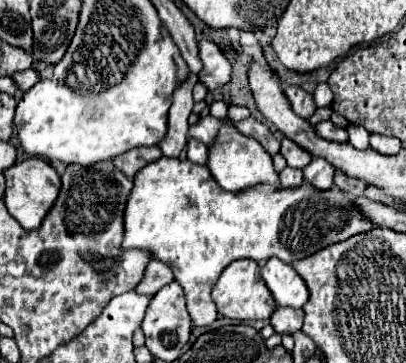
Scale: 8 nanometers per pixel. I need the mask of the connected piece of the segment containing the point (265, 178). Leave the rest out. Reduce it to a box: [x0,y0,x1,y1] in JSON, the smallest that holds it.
[206,126,280,192]

